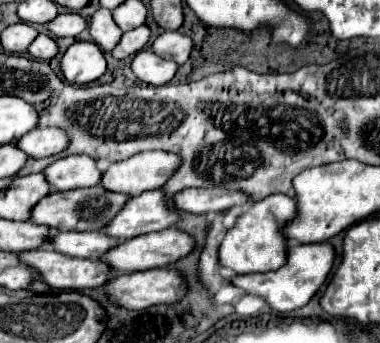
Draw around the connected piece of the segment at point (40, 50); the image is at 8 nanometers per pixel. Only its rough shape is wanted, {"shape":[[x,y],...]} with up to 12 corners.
{"shape":[[49,34],[31,42],[27,52],[37,60],[49,60],[57,54],[57,44]]}

